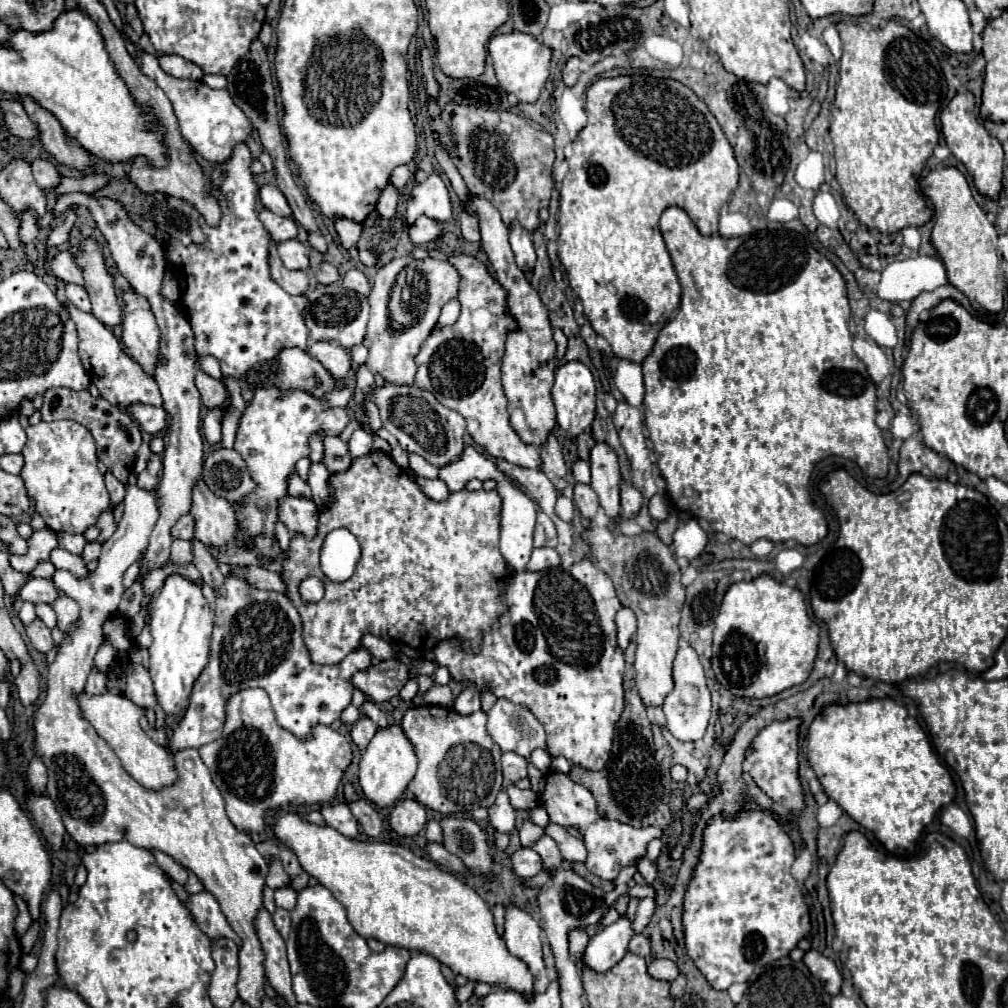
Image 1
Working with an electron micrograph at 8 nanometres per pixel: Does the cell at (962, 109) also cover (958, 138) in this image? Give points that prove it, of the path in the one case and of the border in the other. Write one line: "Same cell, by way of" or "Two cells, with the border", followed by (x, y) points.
Same cell, by way of (962, 124)

